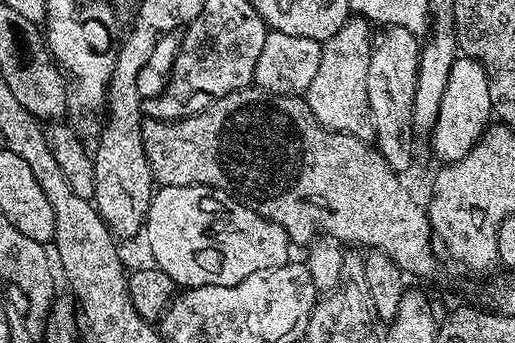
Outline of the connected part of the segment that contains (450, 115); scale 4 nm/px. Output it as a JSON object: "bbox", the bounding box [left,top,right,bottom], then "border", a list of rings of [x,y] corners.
{"bbox":[430,57,493,163],"border":[[[457,57],[449,71],[448,86],[441,99],[440,114],[430,131],[432,148],[443,163],[454,163],[467,156],[468,150],[479,140],[491,123],[493,108],[488,90],[487,72],[475,59]]]}

